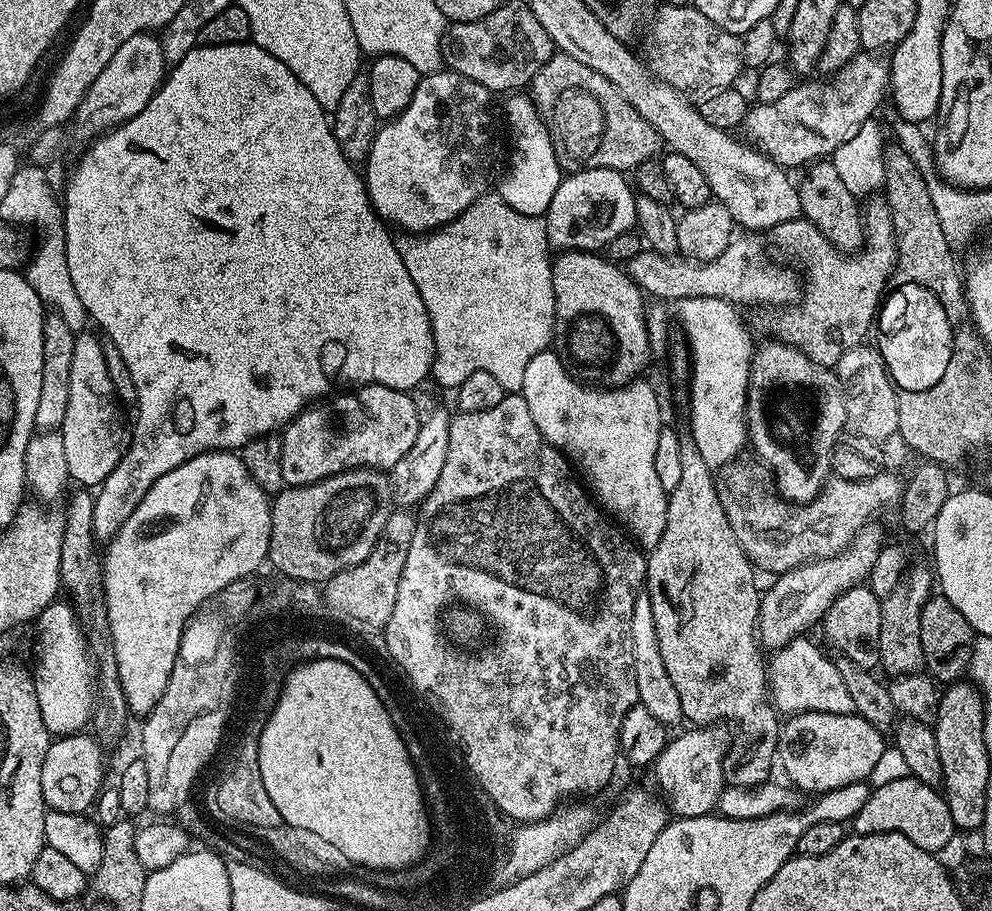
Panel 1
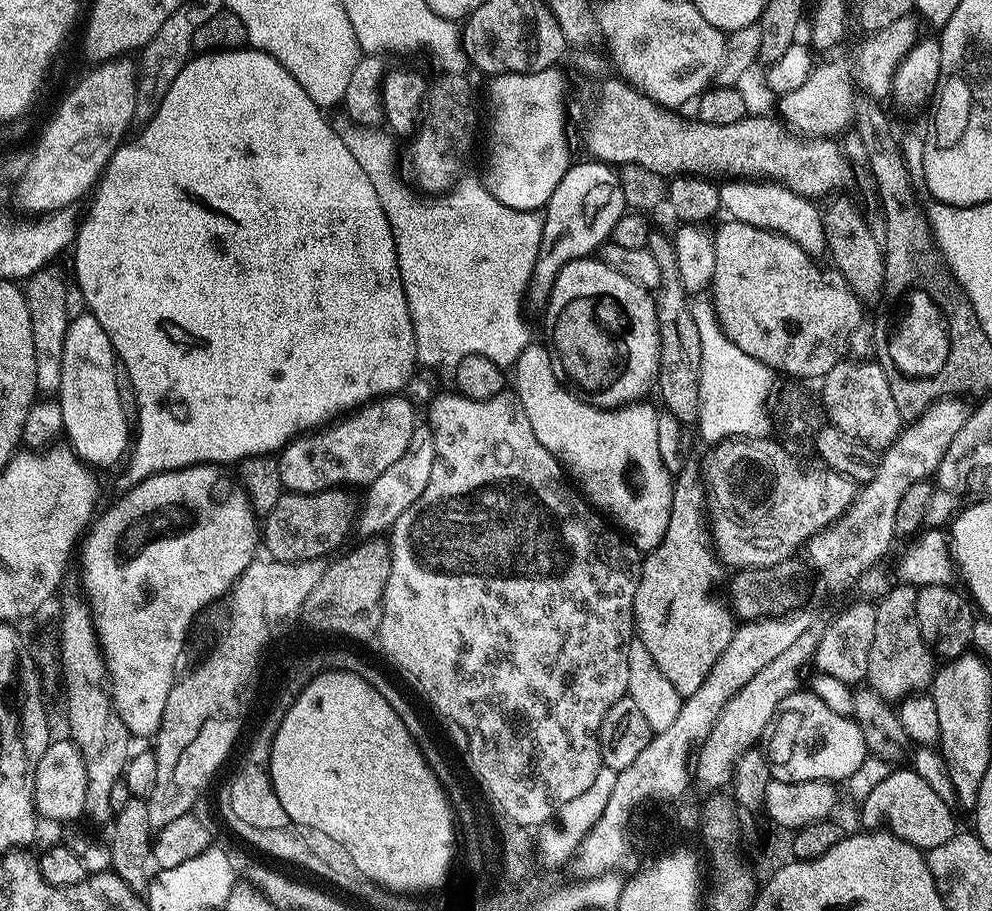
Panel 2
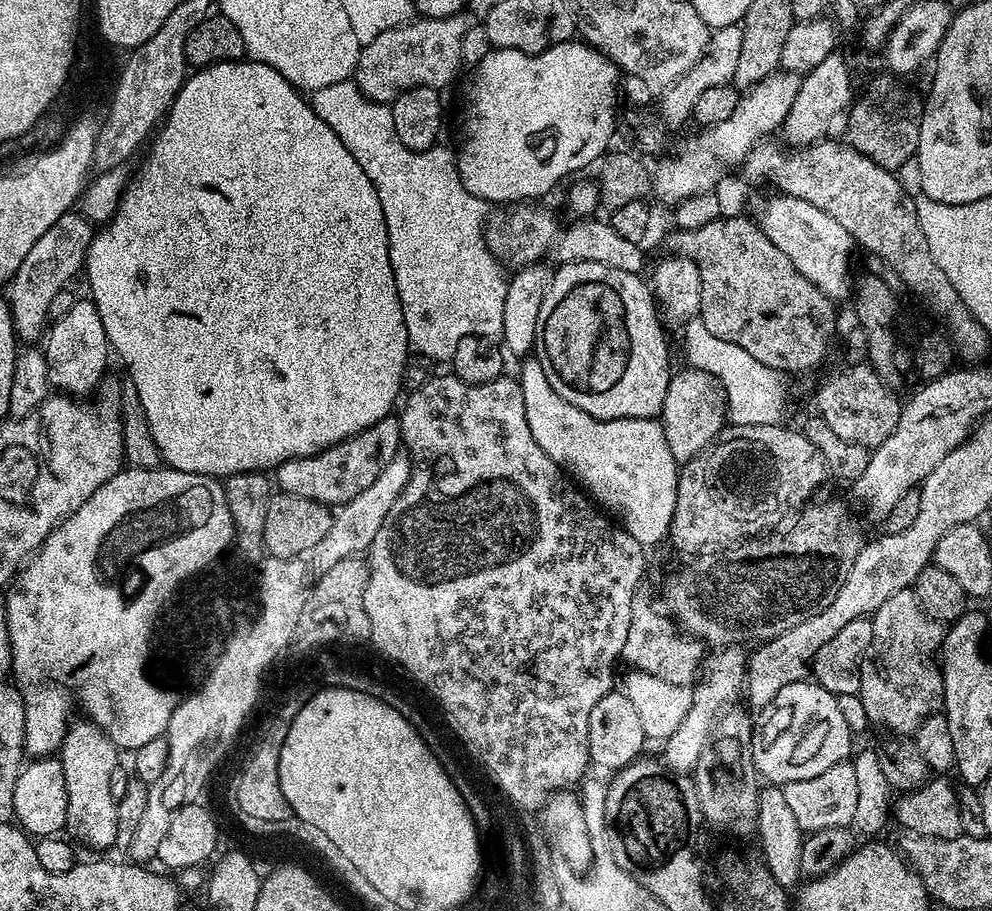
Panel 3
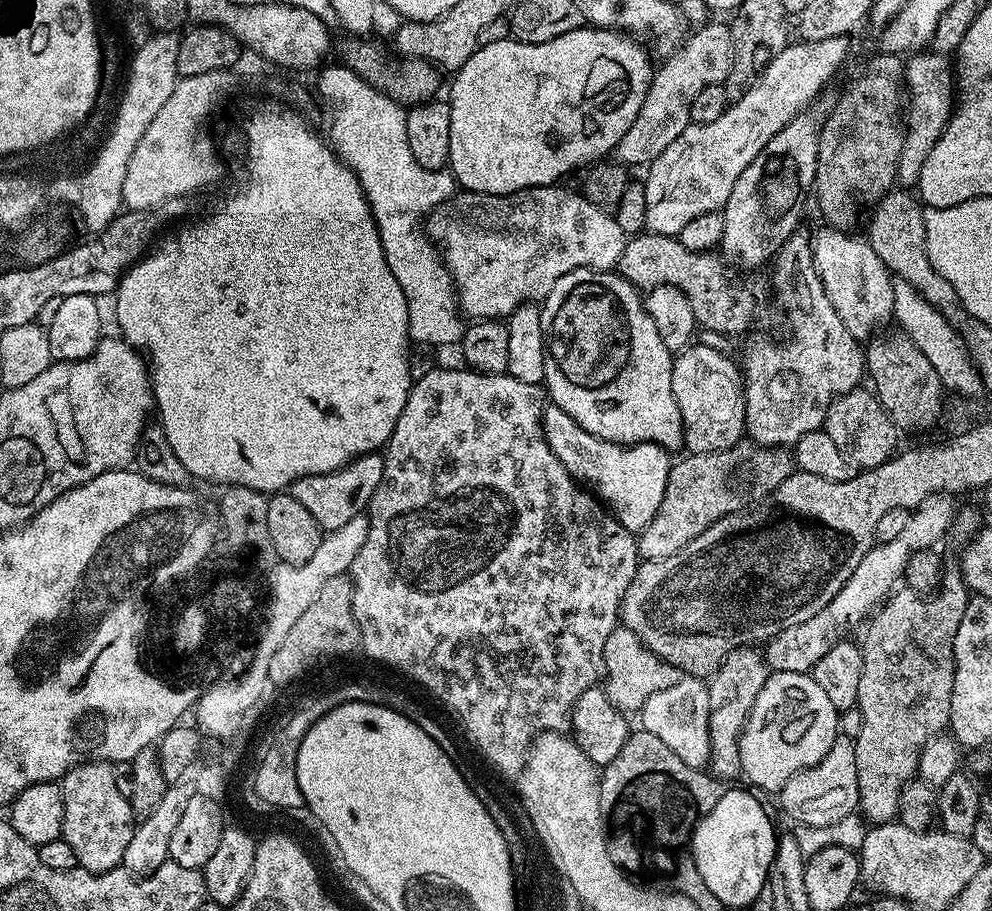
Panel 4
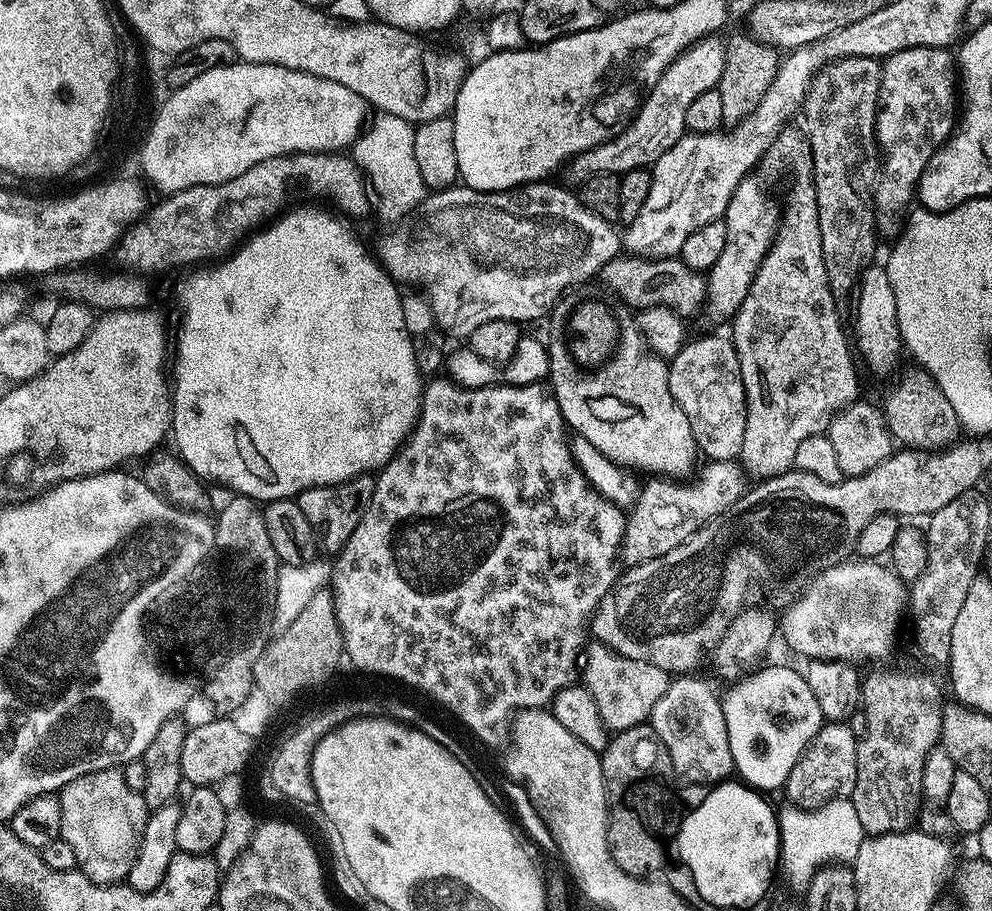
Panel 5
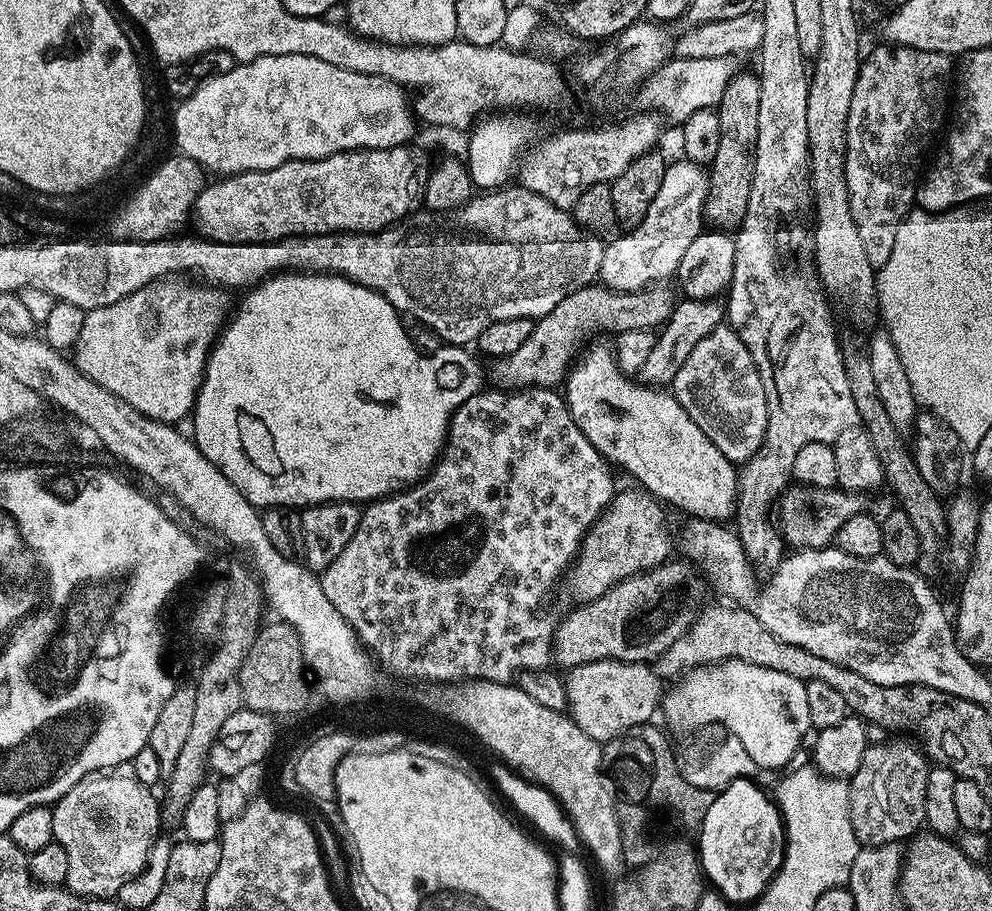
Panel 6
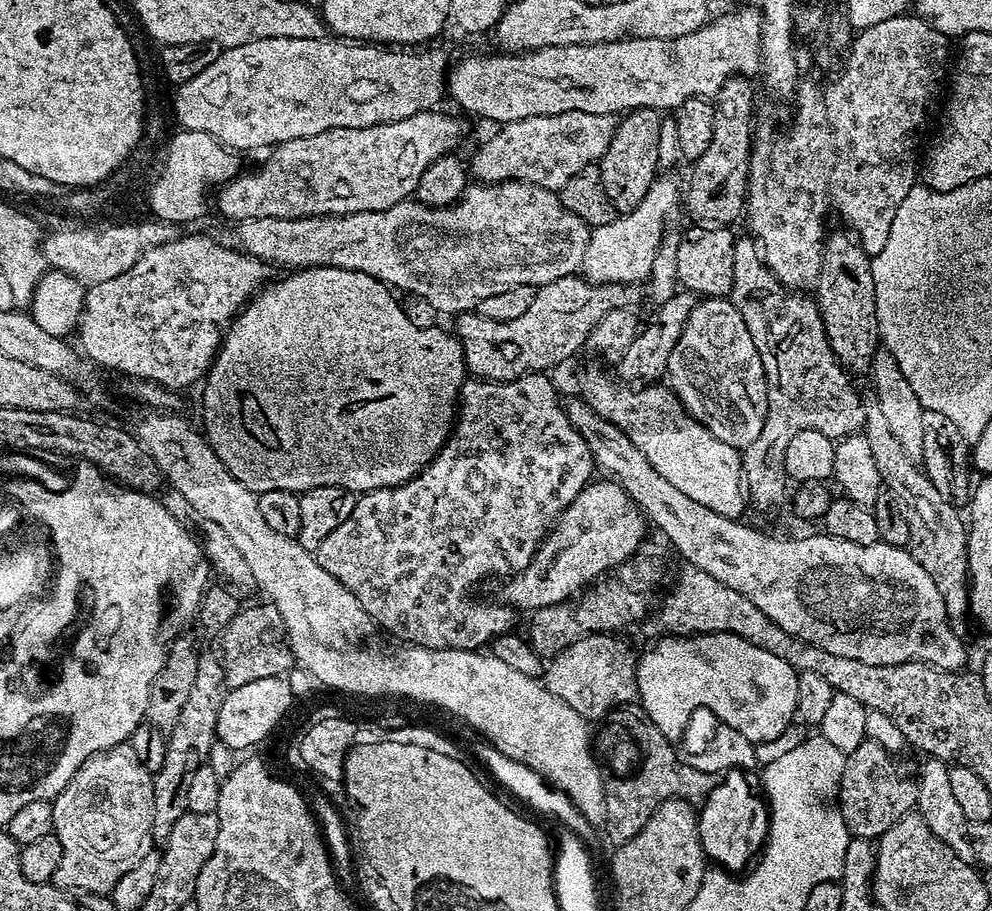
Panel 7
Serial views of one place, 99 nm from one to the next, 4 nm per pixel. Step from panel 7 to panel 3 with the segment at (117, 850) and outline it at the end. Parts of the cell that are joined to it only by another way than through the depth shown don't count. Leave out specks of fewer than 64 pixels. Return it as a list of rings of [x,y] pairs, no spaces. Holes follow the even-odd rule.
[[[87,718],[69,723],[64,742],[58,749],[62,774],[66,778],[66,828],[73,841],[81,840],[88,848],[108,848],[116,844],[118,834],[118,797],[110,794],[110,778],[118,767],[118,749],[99,728]]]

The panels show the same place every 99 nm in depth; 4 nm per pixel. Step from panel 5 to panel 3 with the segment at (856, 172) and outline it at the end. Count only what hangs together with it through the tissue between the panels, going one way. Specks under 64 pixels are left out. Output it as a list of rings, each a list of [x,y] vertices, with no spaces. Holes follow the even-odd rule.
[[[885,74],[876,76],[868,84],[864,93],[847,109],[847,143],[854,149],[868,156],[880,168],[895,173],[903,168],[916,155],[918,134],[920,133],[920,113],[922,104],[903,84],[899,75]]]

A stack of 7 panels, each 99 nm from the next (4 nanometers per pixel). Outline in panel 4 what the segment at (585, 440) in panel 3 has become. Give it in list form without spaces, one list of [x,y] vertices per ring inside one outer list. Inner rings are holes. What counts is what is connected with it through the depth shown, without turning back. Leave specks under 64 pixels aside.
[[[553,403],[545,407],[542,423],[550,450],[554,450],[558,462],[566,466],[573,480],[587,485],[628,532],[643,532],[658,514],[658,506],[662,506],[662,498],[666,494],[669,453],[657,444],[615,444],[598,438],[582,430],[570,414]]]

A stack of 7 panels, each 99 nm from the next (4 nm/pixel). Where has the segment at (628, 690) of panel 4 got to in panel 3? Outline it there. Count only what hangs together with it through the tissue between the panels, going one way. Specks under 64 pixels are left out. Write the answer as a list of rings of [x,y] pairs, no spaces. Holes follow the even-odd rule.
[[[637,594],[632,600],[630,630],[626,634],[623,663],[628,663],[629,669],[654,674],[674,686],[691,685],[694,680],[694,672],[692,676],[693,641],[681,635],[677,625],[659,607],[657,608],[652,605],[651,598],[644,594]]]

